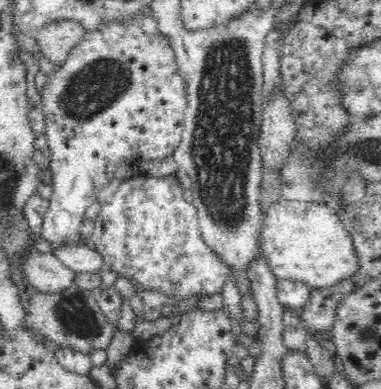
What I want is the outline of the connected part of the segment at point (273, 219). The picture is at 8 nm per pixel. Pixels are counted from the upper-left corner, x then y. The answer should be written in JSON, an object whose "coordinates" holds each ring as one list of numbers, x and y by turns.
{"coordinates":[[278,200,270,205,264,212,259,246,261,246,261,254,267,260,268,268,276,278,303,282,312,289,332,286,338,281,350,278,351,274,359,269,356,249,349,230,339,219,336,208,322,202]]}

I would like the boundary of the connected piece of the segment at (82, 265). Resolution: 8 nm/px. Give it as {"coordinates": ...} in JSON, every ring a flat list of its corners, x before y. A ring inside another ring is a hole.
{"coordinates":[[88,242,82,245,54,248,54,256,74,272,98,272,103,265,103,258]]}

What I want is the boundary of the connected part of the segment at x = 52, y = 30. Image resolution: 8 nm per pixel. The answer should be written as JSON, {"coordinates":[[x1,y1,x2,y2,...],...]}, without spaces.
{"coordinates":[[59,20,43,26,35,38,43,55,59,66,66,60,68,53,85,37,87,30,81,22]]}

